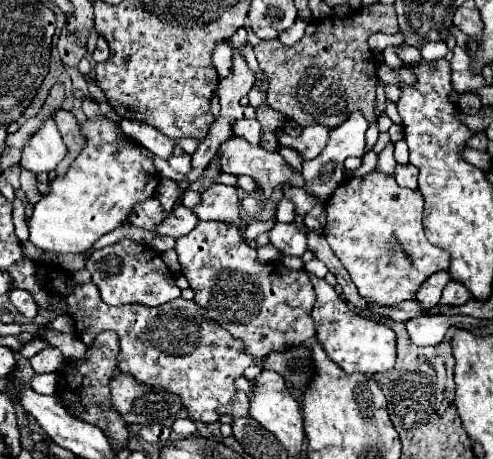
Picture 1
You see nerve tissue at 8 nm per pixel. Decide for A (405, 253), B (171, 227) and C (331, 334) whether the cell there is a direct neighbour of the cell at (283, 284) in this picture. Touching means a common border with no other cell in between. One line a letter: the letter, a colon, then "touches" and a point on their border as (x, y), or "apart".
A: apart
B: touches (190, 231)
C: touches (313, 306)

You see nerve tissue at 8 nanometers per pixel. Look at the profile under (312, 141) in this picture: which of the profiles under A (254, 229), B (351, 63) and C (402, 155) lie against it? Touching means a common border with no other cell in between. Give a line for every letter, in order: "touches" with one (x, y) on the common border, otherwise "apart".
A: apart
B: touches (318, 123)
C: apart

